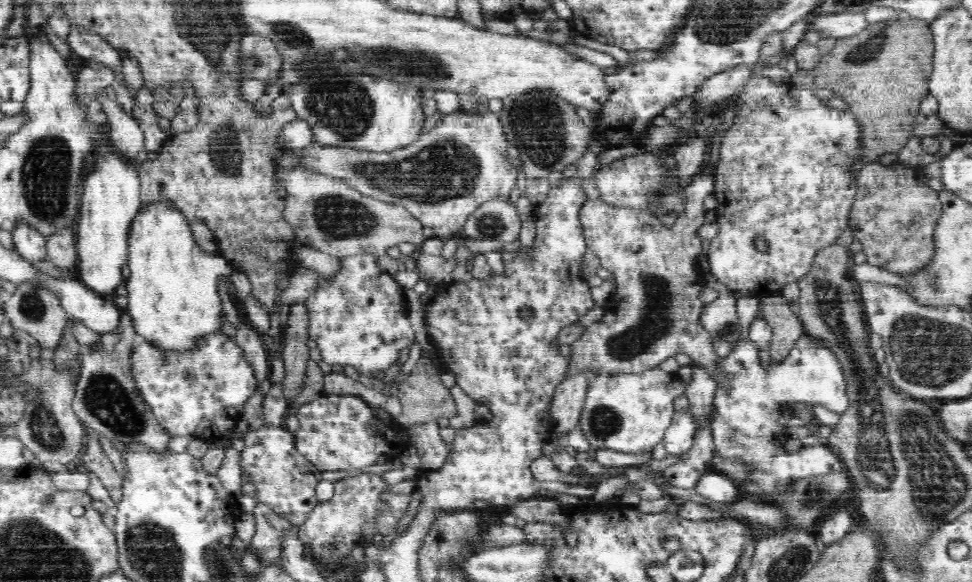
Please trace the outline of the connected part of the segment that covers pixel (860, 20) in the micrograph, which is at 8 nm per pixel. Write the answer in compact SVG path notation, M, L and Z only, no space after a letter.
M845 13L816 17L810 20L809 26L812 26L813 30L817 30L822 39L834 38L838 40L862 32L868 24L864 15Z

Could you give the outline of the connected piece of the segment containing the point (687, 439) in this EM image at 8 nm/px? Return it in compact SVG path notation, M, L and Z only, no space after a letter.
M690 409L684 412L675 411L662 442L668 456L680 457L688 452L694 444L696 434L698 426L695 426L694 415L690 414Z

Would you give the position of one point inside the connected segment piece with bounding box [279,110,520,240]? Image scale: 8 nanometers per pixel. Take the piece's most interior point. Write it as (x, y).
(444, 175)

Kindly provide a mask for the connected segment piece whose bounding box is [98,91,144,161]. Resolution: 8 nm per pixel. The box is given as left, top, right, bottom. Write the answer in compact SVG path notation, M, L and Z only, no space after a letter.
M106 91L98 96L98 100L110 128L110 146L122 158L132 161L140 150L144 150L144 133L130 114L126 114L116 101L107 97Z

